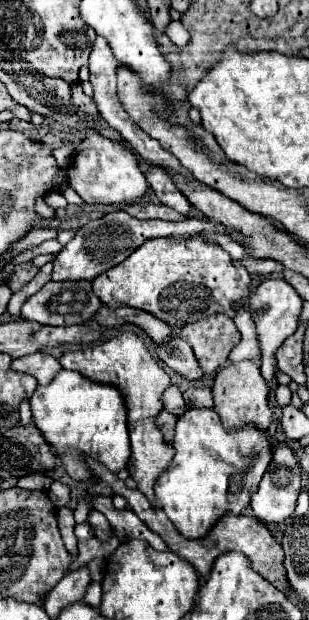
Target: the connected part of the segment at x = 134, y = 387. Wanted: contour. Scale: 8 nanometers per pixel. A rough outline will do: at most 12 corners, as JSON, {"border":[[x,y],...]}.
{"border":[[124,332],[66,352],[64,370],[124,396],[128,474],[154,502],[174,448],[156,426],[170,376]]}

